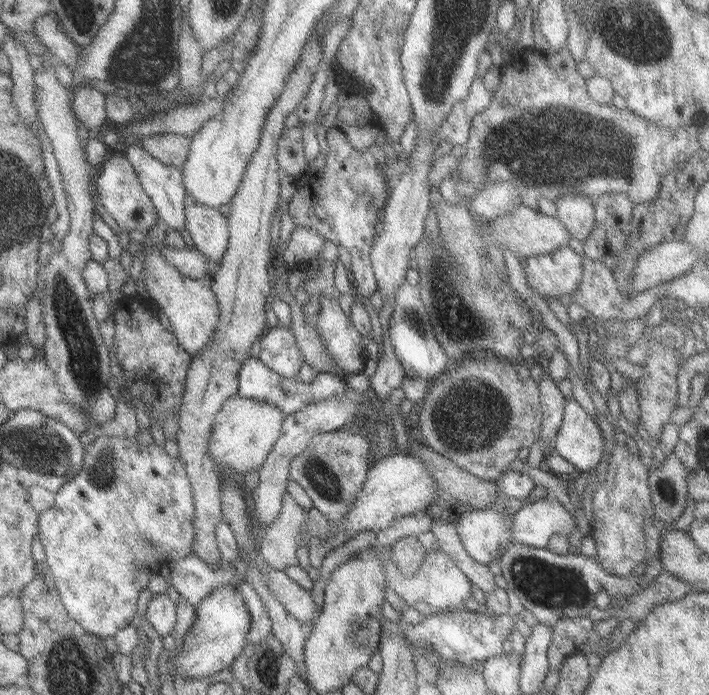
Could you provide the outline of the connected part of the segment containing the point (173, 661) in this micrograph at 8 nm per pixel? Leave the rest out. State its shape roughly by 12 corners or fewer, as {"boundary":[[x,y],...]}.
{"boundary":[[234,585],[196,606],[168,659],[176,678],[230,668],[251,616]]}

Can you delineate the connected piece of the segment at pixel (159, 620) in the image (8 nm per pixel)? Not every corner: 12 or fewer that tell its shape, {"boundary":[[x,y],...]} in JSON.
{"boundary":[[154,594],[145,619],[161,637],[171,634],[177,603]]}

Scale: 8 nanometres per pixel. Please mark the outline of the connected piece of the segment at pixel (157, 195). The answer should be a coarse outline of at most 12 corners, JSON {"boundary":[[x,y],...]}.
{"boundary":[[138,142],[124,152],[158,218],[186,228],[184,176]]}

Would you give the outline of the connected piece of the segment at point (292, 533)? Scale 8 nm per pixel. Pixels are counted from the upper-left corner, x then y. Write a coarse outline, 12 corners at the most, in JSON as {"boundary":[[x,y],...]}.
{"boundary":[[284,494],[278,518],[259,534],[270,568],[298,565],[305,510]]}

